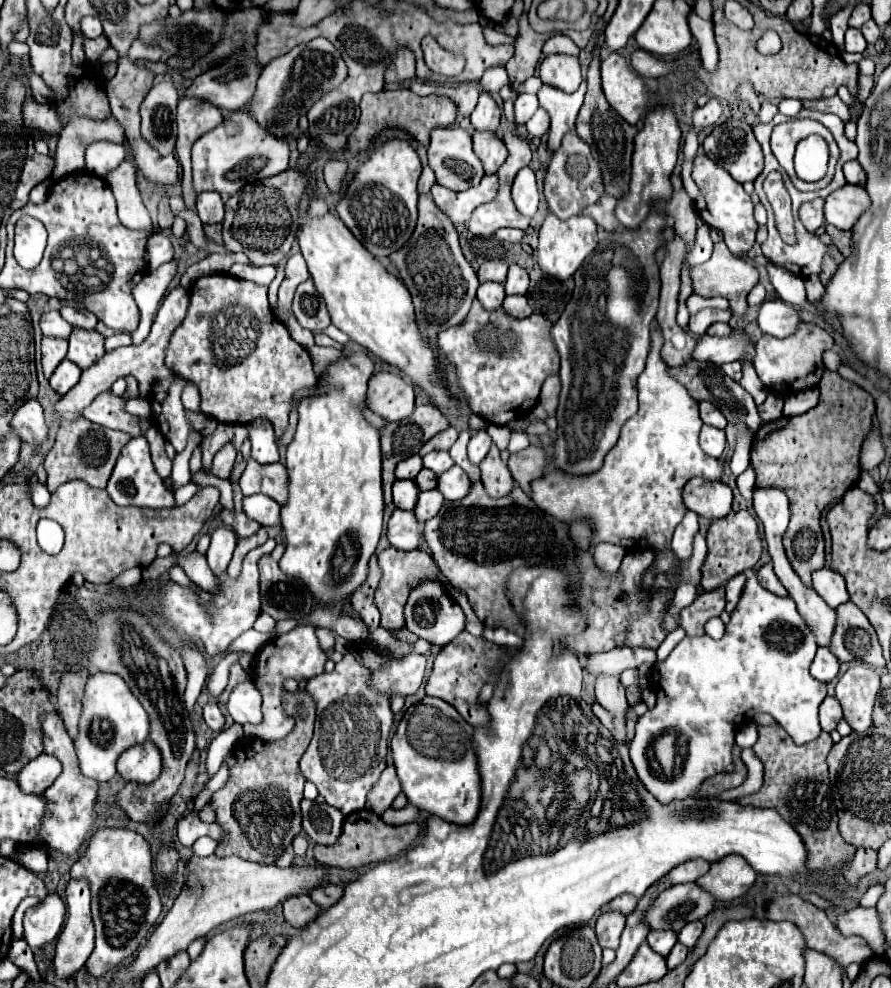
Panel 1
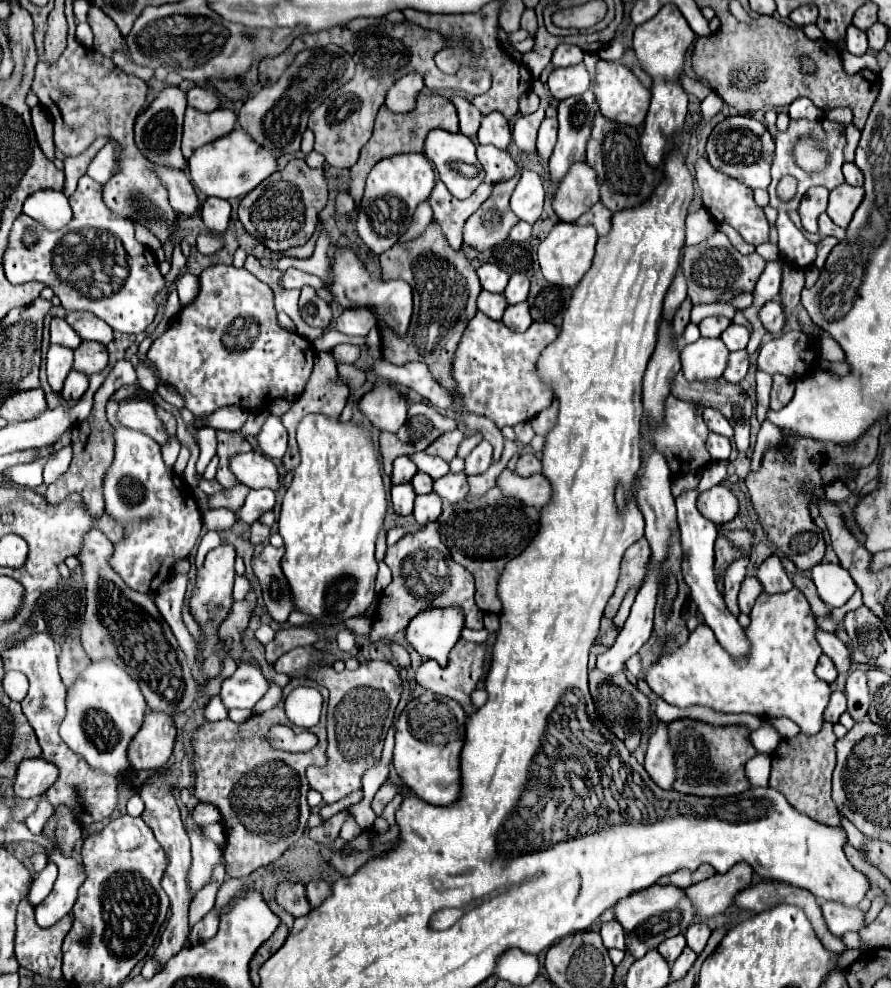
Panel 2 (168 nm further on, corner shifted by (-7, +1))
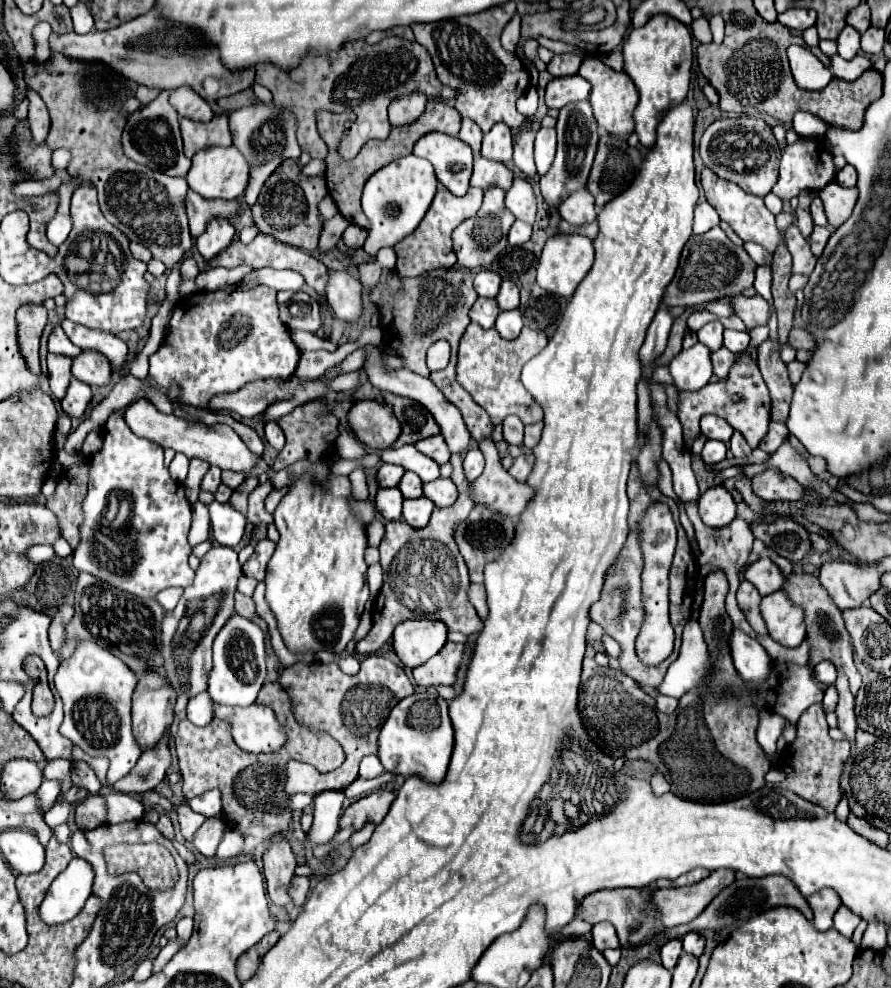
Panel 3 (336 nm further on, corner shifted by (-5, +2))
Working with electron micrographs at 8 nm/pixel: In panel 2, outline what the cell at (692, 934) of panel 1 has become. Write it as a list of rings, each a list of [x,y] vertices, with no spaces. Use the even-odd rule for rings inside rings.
[[[695,921],[695,923],[685,931],[687,945],[689,945],[695,953],[701,953],[701,951],[705,949],[709,935],[711,935],[711,929],[709,929],[707,923],[703,923],[703,921]]]

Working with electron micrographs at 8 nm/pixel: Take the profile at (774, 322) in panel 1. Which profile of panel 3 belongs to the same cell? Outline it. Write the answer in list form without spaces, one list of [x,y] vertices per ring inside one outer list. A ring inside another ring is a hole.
[[[741,294],[741,296],[733,296],[729,304],[733,308],[733,314],[737,314],[745,322],[747,330],[767,324],[769,320],[769,304],[761,296],[747,298]]]

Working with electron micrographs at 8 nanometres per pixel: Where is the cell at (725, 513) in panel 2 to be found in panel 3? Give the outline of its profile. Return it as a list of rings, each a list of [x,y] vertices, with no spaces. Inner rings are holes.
[[[723,486],[709,488],[699,498],[699,516],[701,520],[711,528],[723,528],[733,522],[737,514],[737,506],[733,502],[733,496]]]

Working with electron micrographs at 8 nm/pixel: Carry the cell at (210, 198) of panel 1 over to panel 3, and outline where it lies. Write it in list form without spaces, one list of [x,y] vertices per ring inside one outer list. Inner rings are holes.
[[[211,220],[207,232],[197,238],[195,246],[205,260],[211,260],[231,244],[233,236],[235,236],[235,228],[227,220]]]

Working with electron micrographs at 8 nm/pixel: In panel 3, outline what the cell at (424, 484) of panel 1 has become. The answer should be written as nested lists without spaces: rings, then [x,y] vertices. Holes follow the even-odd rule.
[[[405,472],[397,488],[401,490],[403,498],[419,498],[423,494],[421,486],[423,486],[423,482],[415,472]]]

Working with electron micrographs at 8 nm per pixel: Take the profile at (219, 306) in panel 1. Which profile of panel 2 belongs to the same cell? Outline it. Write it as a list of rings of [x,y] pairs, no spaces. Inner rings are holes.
[[[211,265],[199,275],[199,295],[195,301],[183,307],[173,325],[153,341],[147,357],[157,365],[159,377],[185,397],[185,407],[191,409],[197,419],[203,419],[213,411],[227,407],[227,403],[239,403],[239,407],[249,413],[261,413],[275,399],[295,403],[311,375],[315,349],[301,335],[279,327],[269,285],[245,269]]]

